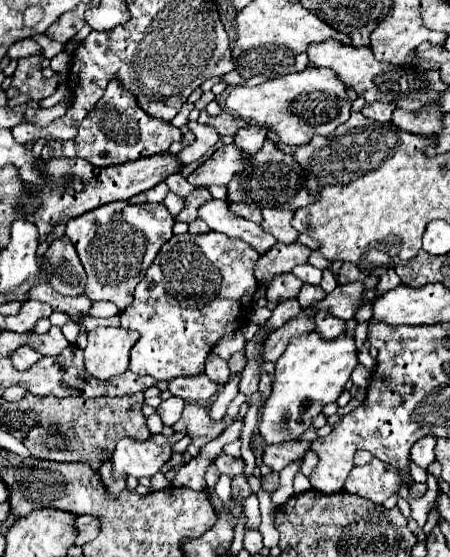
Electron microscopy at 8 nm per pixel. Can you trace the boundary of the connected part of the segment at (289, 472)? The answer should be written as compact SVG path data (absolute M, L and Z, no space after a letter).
M299 461L287 465L287 467L281 471L279 489L273 493L273 505L275 505L275 507L283 505L283 503L293 495L293 477L295 477L297 471L299 471Z

